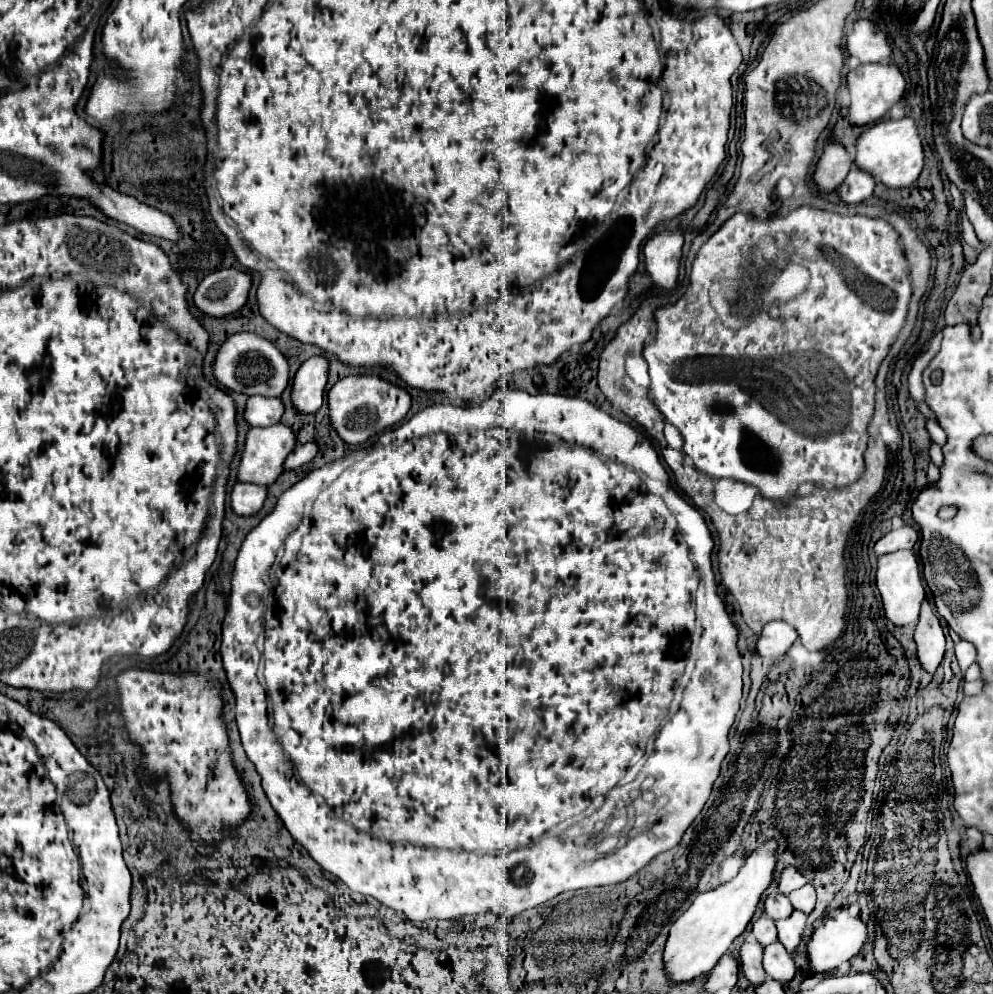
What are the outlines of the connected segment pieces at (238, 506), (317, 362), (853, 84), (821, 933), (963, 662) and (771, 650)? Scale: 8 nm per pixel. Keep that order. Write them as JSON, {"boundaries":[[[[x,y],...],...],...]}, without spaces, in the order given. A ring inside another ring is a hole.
{"boundaries":[[[[237,482],[231,492],[231,508],[239,516],[253,516],[263,508],[267,498],[267,488],[247,482]]],[[[313,356],[303,362],[293,380],[293,406],[299,412],[313,414],[323,404],[323,392],[329,374],[329,360],[325,356]]],[[[861,64],[847,74],[847,88],[851,94],[849,120],[855,126],[867,126],[879,122],[893,104],[897,104],[907,88],[907,82],[897,64]]],[[[851,904],[847,908],[841,908],[835,916],[827,916],[813,932],[811,942],[807,944],[809,950],[809,962],[811,970],[815,974],[831,974],[835,968],[839,968],[843,962],[849,962],[853,956],[857,956],[867,942],[867,926],[859,916],[859,904]]],[[[959,642],[959,644],[955,646],[955,654],[957,654],[959,666],[961,666],[963,672],[965,672],[965,670],[975,662],[975,656],[977,656],[975,646],[973,646],[971,642]]],[[[769,622],[757,642],[757,652],[765,658],[781,658],[797,640],[797,630],[785,622]]]]}

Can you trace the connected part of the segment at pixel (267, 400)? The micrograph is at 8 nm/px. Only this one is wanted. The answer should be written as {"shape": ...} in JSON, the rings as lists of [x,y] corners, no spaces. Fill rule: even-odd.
{"shape":[[[251,396],[245,406],[245,420],[251,426],[273,426],[285,412],[283,400],[271,396]]]}

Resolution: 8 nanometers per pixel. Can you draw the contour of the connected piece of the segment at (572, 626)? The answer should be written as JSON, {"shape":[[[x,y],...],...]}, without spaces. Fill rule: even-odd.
{"shape":[[[505,376],[499,379],[495,385],[491,386],[491,394],[485,400],[474,400],[474,403],[473,401],[455,399],[451,394],[441,392],[441,403],[434,403],[426,407],[421,412],[417,412],[405,424],[393,428],[391,432],[384,432],[373,446],[350,452],[343,458],[331,462],[331,464],[325,464],[323,468],[309,472],[303,480],[299,480],[289,490],[285,490],[283,496],[277,500],[275,510],[269,516],[265,516],[261,520],[261,524],[257,528],[253,528],[243,540],[243,546],[239,550],[239,556],[235,560],[235,568],[233,568],[233,574],[231,574],[231,594],[229,594],[229,600],[227,600],[227,614],[225,614],[225,620],[223,620],[223,626],[221,626],[221,658],[223,658],[227,682],[233,688],[233,694],[235,694],[235,718],[237,718],[237,728],[239,728],[239,734],[241,734],[241,744],[247,752],[247,758],[253,762],[257,774],[261,776],[261,786],[263,786],[263,790],[265,790],[265,794],[277,816],[283,820],[285,828],[289,830],[291,838],[297,844],[301,844],[307,850],[307,854],[323,870],[327,870],[329,874],[339,878],[353,892],[373,896],[375,900],[379,900],[387,908],[403,912],[413,922],[453,920],[453,918],[459,918],[459,916],[469,916],[469,914],[477,916],[477,914],[487,914],[487,912],[493,912],[493,914],[499,914],[499,916],[505,916],[505,918],[513,918],[513,916],[521,914],[523,910],[535,908],[535,906],[551,900],[553,894],[557,896],[561,892],[625,882],[633,874],[643,870],[657,854],[675,848],[681,842],[685,830],[691,826],[691,822],[703,810],[703,806],[705,806],[705,802],[711,794],[713,782],[719,776],[721,764],[723,764],[725,756],[729,754],[729,728],[733,726],[735,716],[739,712],[739,702],[741,702],[741,692],[743,692],[743,666],[741,666],[741,654],[739,654],[739,648],[737,648],[737,628],[733,626],[729,614],[725,612],[725,604],[717,594],[715,574],[713,574],[713,564],[711,564],[711,550],[715,546],[713,538],[711,538],[711,532],[709,532],[701,512],[697,508],[693,508],[691,504],[687,504],[671,488],[669,476],[667,476],[665,468],[661,466],[659,456],[653,450],[653,446],[649,444],[649,440],[645,436],[641,436],[633,426],[609,416],[607,412],[599,410],[597,406],[589,404],[583,398],[569,398],[569,396],[559,396],[559,394],[546,392],[530,394],[519,390],[519,388],[508,388],[508,382],[513,376]],[[677,522],[679,522],[681,532],[677,530]],[[689,633],[692,643],[689,654],[685,657],[683,644],[685,644],[685,640],[689,640],[689,636],[687,636]],[[262,645],[265,659],[265,688],[268,696],[271,696],[271,702],[273,702],[273,730],[267,724],[265,690],[257,682],[257,664],[260,663],[262,658]],[[281,746],[285,748],[289,758],[285,756]],[[647,782],[649,792],[632,792],[639,791],[638,789],[646,785]]]}

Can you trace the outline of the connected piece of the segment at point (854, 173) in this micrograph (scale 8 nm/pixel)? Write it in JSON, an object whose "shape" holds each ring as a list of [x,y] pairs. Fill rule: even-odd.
{"shape":[[[853,166],[853,170],[847,174],[845,182],[839,188],[839,196],[847,202],[847,204],[859,204],[863,200],[867,200],[873,194],[875,188],[875,178],[873,174]]]}

